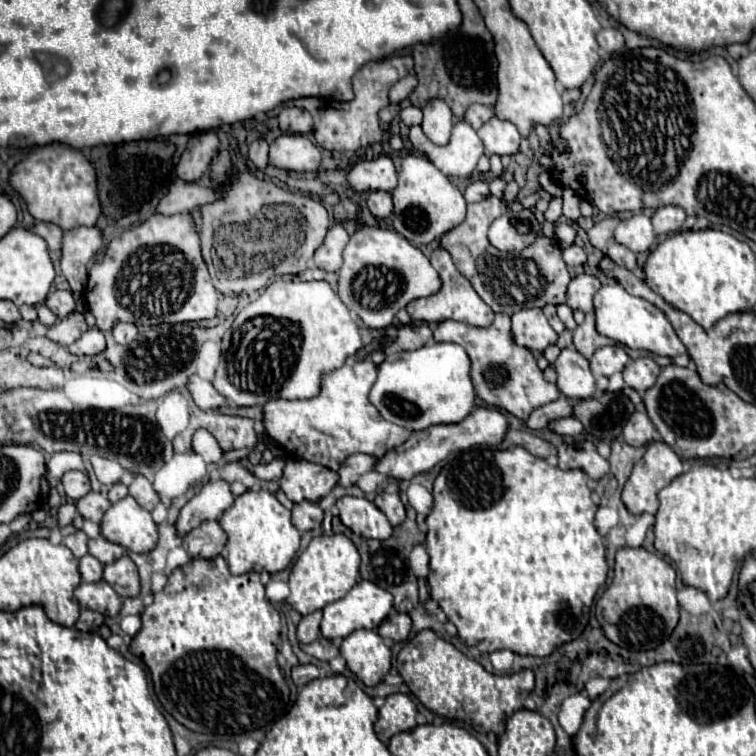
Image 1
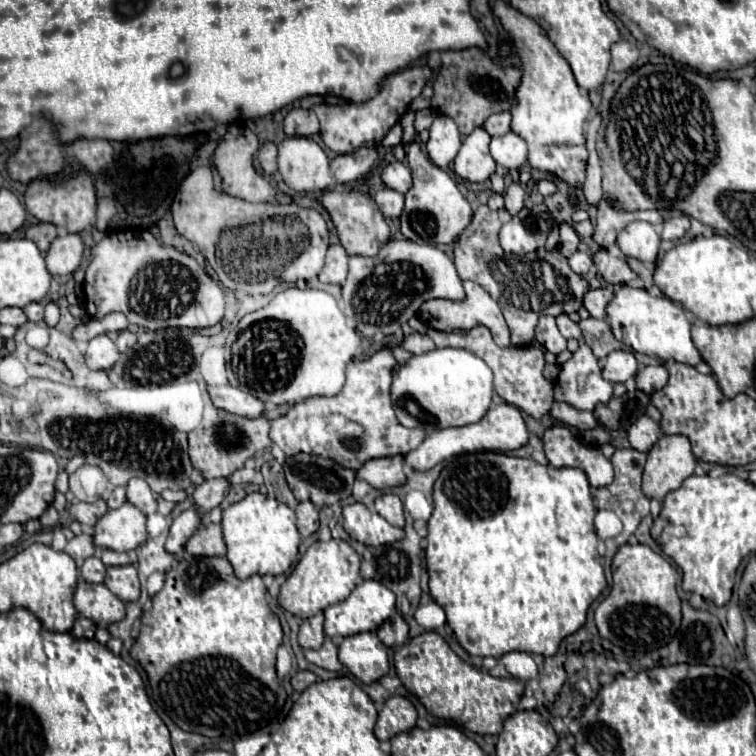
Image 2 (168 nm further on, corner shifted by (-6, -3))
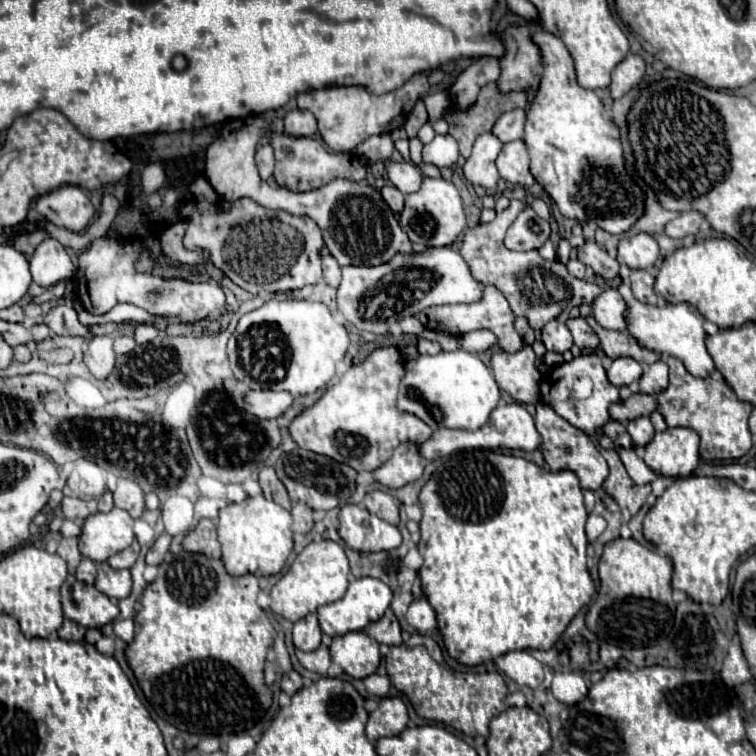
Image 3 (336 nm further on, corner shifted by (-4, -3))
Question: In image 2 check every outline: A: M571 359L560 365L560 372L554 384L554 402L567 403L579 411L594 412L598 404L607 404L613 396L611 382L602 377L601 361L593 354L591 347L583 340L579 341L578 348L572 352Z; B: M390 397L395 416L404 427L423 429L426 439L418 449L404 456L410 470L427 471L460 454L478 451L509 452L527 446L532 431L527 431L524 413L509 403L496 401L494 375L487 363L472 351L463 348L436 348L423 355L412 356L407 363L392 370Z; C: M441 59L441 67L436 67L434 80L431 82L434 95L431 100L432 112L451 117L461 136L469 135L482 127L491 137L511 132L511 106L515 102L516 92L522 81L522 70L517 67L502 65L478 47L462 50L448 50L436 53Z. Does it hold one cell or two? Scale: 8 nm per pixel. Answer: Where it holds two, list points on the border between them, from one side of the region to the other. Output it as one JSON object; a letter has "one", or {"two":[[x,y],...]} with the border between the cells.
{"A":"one","B":{"two":[[495,402],[477,421],[461,426],[446,426],[426,434]]},"C":{"two":[[509,111],[491,114],[482,126]]}}

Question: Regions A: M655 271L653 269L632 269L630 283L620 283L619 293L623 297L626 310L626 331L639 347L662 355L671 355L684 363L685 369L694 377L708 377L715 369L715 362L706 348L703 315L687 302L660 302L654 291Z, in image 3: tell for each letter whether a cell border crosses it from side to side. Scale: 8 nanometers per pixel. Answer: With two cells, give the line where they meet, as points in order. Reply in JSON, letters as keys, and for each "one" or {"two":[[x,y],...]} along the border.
{"A":{"two":[[629,283],[636,298],[651,304],[660,302]]}}

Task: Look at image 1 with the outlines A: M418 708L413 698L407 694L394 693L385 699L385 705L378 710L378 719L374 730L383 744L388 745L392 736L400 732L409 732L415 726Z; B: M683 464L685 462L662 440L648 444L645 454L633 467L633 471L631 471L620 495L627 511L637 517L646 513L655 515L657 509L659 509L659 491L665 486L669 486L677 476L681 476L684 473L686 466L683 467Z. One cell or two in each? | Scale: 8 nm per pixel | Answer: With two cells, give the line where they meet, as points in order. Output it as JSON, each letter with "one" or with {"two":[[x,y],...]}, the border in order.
{"A":"one","B":"one"}

